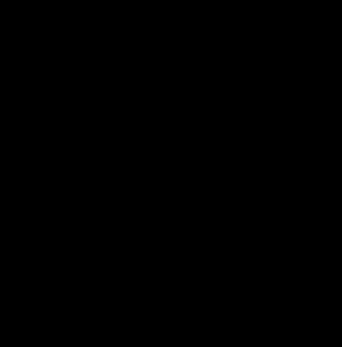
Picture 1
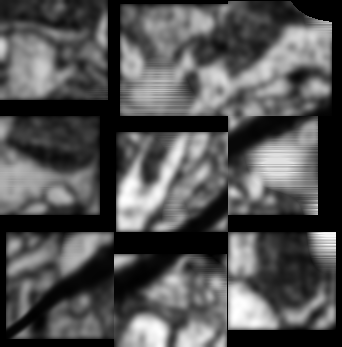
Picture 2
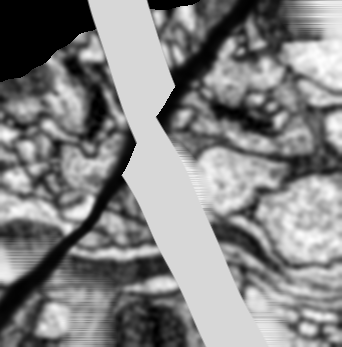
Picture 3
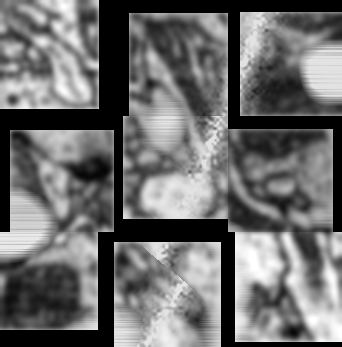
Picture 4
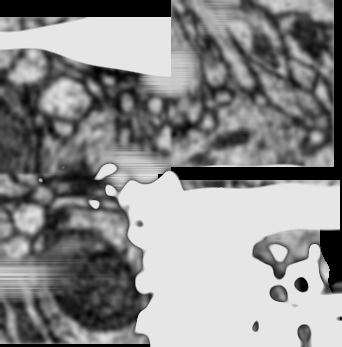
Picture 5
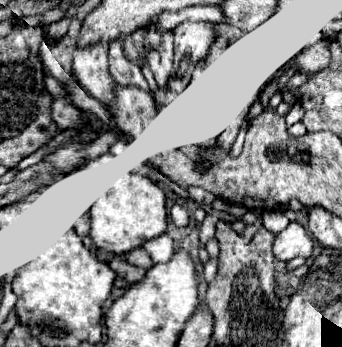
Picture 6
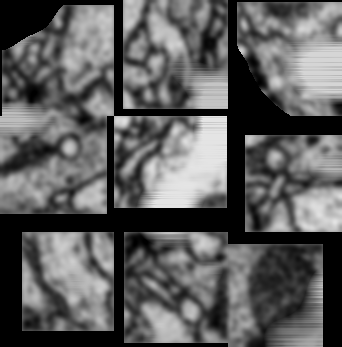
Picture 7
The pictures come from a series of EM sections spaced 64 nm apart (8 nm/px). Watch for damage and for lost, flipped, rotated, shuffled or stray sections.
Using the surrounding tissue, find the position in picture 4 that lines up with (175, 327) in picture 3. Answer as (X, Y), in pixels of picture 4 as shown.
(275, 149)

